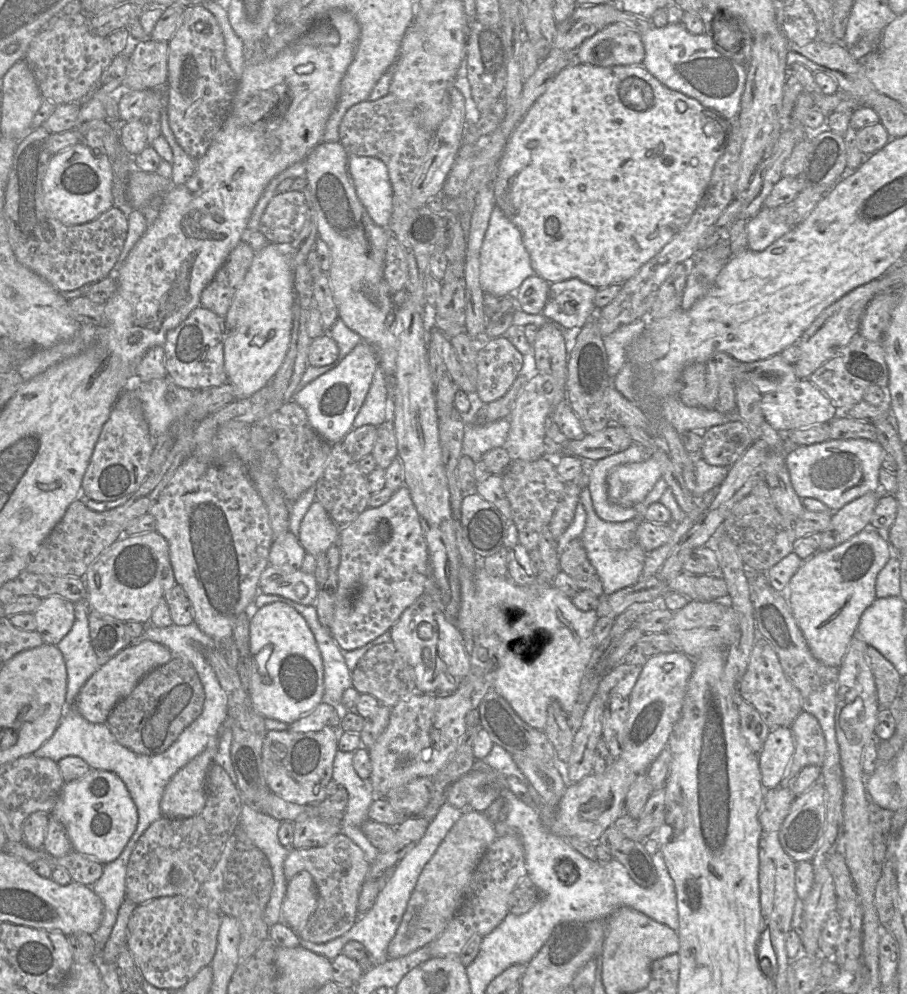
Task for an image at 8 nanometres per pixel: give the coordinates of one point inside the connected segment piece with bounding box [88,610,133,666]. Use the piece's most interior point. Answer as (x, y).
(108, 635)

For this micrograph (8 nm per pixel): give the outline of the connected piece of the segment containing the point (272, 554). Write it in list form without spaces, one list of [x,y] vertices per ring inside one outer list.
[[[290,530],[273,539],[269,552],[269,564],[288,570],[299,570],[306,551]]]

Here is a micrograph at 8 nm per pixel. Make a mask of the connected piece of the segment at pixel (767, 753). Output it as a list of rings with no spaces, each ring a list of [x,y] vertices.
[[[779,727],[769,732],[758,754],[761,783],[765,790],[784,784],[794,750],[793,736],[789,727]]]

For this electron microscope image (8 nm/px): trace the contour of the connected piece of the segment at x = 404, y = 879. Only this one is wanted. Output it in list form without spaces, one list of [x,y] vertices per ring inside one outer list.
[[[445,802],[440,807],[416,846],[410,850],[391,871],[384,873],[387,875],[387,880],[381,888],[373,907],[365,914],[359,914],[358,919],[348,932],[323,944],[315,944],[300,939],[299,946],[333,961],[340,953],[342,954],[344,945],[352,940],[360,942],[365,947],[370,962],[372,962],[373,965],[385,963],[389,959],[387,955],[388,945],[395,936],[421,871],[435,854],[452,826],[460,819],[465,811],[466,810],[453,807],[448,802]]]

